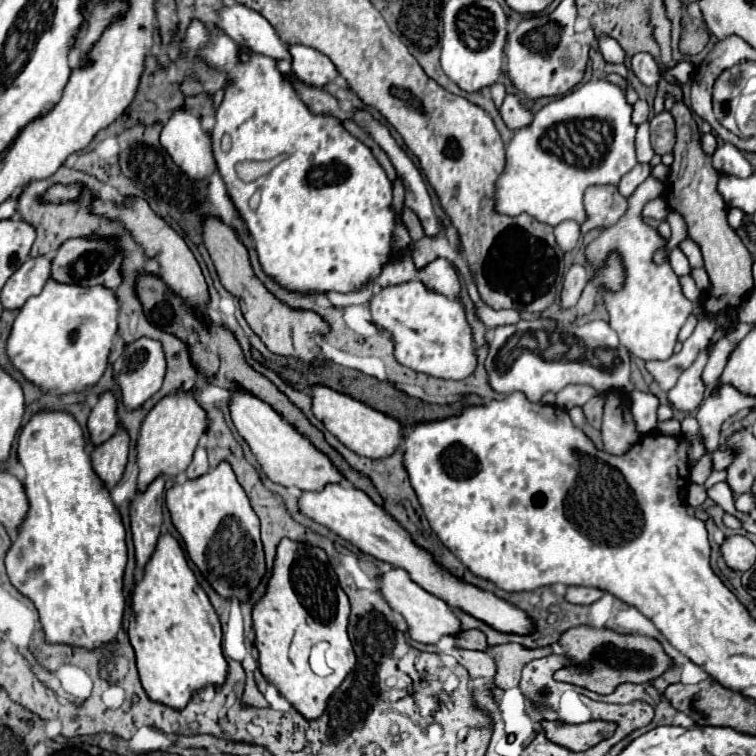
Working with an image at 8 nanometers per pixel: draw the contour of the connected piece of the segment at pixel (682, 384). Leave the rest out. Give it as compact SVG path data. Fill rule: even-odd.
M698 356L696 362L682 372L676 386L668 392L668 402L680 412L694 412L706 394L706 384L702 382L702 370L708 356Z

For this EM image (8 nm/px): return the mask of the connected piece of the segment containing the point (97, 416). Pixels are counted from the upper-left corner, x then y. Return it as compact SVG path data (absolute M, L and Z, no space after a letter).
M106 392L98 398L88 418L88 432L90 432L92 446L100 446L102 442L106 442L110 436L114 436L116 428L118 428L116 398L114 394Z

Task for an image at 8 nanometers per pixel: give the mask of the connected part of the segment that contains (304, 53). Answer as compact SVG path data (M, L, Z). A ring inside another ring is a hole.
M300 44L288 46L288 48L292 54L292 70L302 82L322 88L338 76L338 70L330 62L330 58L320 54L318 50L300 46Z

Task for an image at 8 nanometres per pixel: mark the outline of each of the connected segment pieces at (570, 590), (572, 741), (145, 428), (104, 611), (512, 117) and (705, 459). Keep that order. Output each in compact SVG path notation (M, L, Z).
M568 586L564 598L572 604L592 604L602 596L598 588L584 588L584 586Z
M542 720L544 734L550 742L568 748L572 752L582 752L596 746L600 740L614 734L616 726L604 720L590 720L584 724L564 724L556 720Z
M190 392L170 394L162 398L144 418L140 428L140 438L136 442L136 462L138 462L138 492L144 492L150 482L158 476L178 476L184 472L192 460L196 444L204 434L208 424L206 412L198 406Z
M38 412L22 428L18 436L18 460L26 470L24 488L30 510L18 530L18 540L12 542L12 548L6 554L6 570L12 586L34 602L48 644L98 648L114 642L122 628L126 608L122 586L128 552L122 518L104 484L94 474L90 456L84 448L82 428L64 412Z
M506 94L506 98L504 98L502 106L498 108L498 112L500 112L504 124L506 124L510 130L520 130L520 128L528 126L530 120L532 120L532 116L534 116L534 114L522 104L520 96L516 96L516 94Z
M707 451L706 454L690 469L690 481L703 485L712 471L710 453Z

